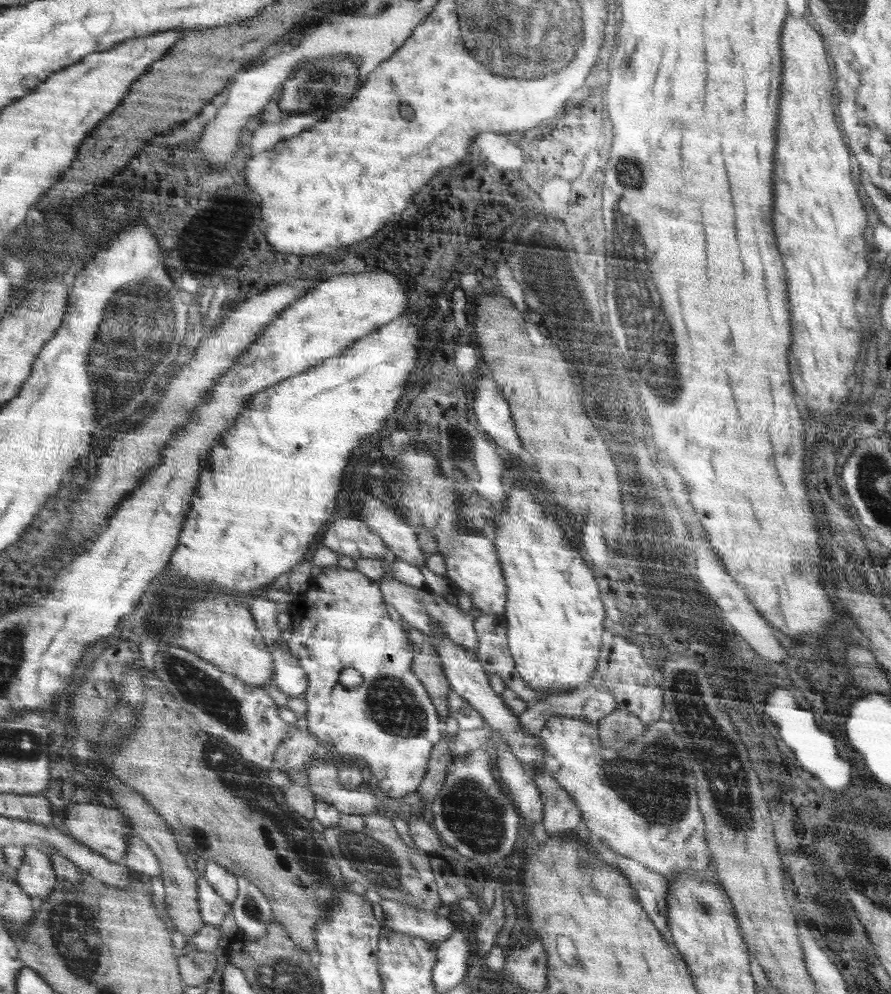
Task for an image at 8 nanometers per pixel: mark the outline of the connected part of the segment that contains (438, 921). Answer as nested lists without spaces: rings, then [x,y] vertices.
[[[388,899],[380,902],[379,912],[385,930],[440,942],[455,933],[454,923],[438,911],[414,910],[398,903]]]

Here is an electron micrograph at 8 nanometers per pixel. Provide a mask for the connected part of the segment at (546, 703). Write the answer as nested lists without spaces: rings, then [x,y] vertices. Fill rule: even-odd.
[[[584,686],[584,690],[550,694],[536,702],[534,706],[519,714],[519,722],[526,727],[527,734],[537,736],[543,729],[547,718],[565,716],[581,718],[597,725],[598,721],[615,709],[611,692],[598,690],[595,686]]]

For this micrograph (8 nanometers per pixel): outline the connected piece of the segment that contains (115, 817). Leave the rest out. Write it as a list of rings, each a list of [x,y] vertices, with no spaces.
[[[80,799],[67,810],[65,826],[70,834],[80,840],[80,843],[91,847],[112,861],[123,861],[131,849],[131,838],[136,834],[134,823],[122,810],[110,806],[107,801],[88,801]]]

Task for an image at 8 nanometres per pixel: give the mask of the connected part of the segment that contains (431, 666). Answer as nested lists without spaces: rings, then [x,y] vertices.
[[[408,627],[408,634],[412,634],[412,646],[416,646],[416,674],[420,674],[420,682],[432,690],[432,702],[440,706],[440,718],[445,718],[451,713],[448,705],[448,690],[450,683],[447,681],[443,660],[436,654],[430,636],[420,629]]]

